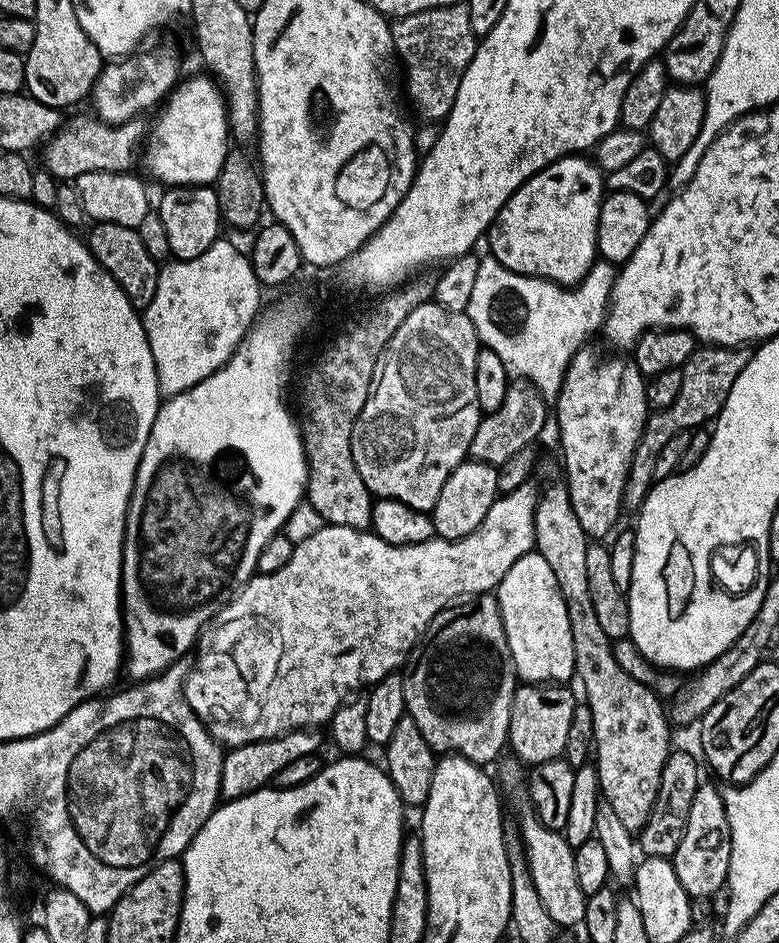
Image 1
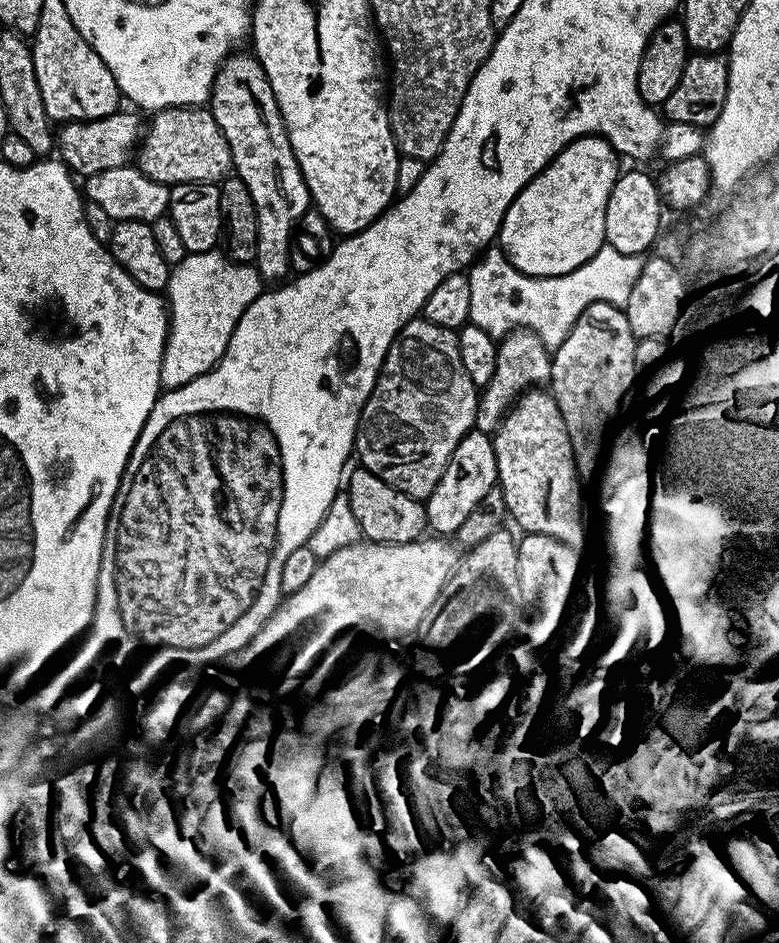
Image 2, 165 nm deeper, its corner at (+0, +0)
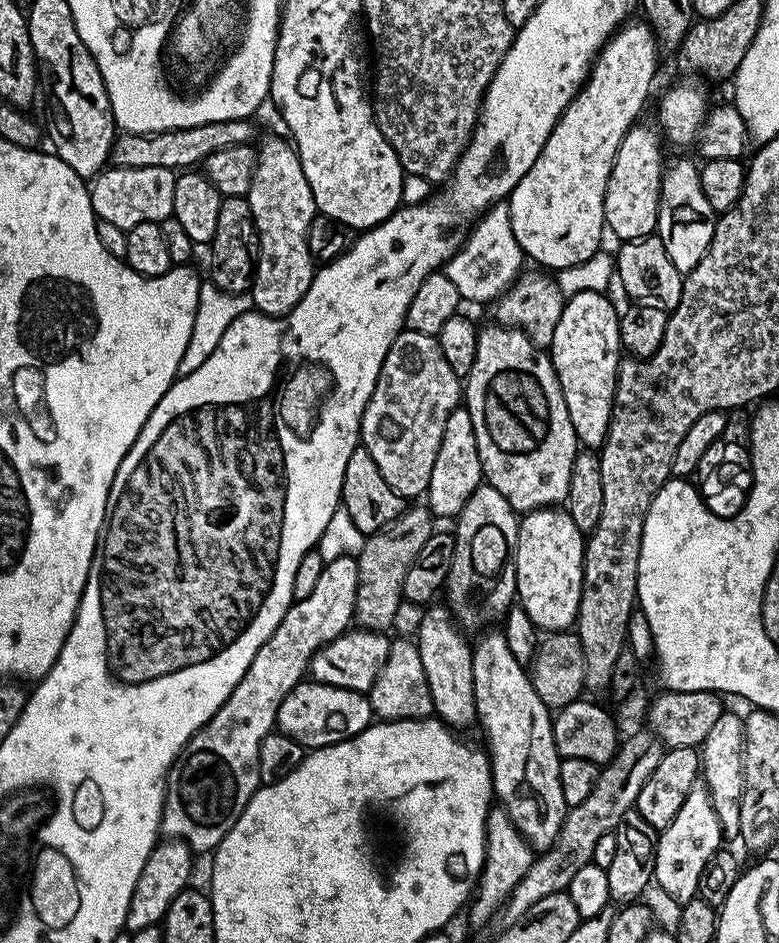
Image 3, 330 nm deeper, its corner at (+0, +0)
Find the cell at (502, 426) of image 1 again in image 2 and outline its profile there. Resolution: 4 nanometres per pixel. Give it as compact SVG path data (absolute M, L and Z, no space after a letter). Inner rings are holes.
M515 328L513 332L499 337L496 346L496 361L494 362L494 378L479 393L476 402L476 427L477 432L495 433L500 426L500 421L513 407L514 401L521 392L544 386L552 378L552 357L550 350L538 338L536 332L525 328Z

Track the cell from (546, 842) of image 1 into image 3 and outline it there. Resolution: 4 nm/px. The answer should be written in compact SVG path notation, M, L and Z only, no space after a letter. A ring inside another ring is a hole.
M488 630L472 650L474 670L474 702L479 727L484 727L488 739L486 751L492 766L492 791L495 799L508 811L508 817L537 853L546 851L558 838L564 816L568 813L566 798L562 798L562 782L558 778L561 754L556 739L553 713L542 702L538 690L534 690L529 669L510 654L503 631Z

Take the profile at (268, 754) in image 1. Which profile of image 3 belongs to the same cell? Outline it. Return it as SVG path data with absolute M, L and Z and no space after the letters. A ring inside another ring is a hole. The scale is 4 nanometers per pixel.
M313 679L296 684L276 712L276 728L294 738L294 742L306 750L325 748L349 740L351 736L366 730L373 720L372 707L365 693L319 684Z

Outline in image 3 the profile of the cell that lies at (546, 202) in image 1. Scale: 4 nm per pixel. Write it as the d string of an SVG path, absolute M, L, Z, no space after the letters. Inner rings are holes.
M628 22L617 28L600 49L596 59L592 61L592 70L580 93L560 115L560 121L554 126L550 138L546 138L542 154L538 154L534 166L530 166L522 182L518 182L512 195L507 197L510 226L514 226L514 238L518 238L518 246L529 261L537 260L538 263L545 264L540 265L545 269L573 268L575 264L586 262L594 253L601 251L600 239L606 236L604 199L610 170L614 166L614 158L618 154L622 138L639 121L636 119L648 100L648 91L656 76L656 36L647 23L632 23Z

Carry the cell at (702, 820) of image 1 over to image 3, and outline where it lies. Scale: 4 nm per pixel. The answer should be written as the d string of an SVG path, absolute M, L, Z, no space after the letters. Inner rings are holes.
M724 710L718 722L706 734L700 745L700 771L702 783L707 788L718 814L720 829L725 837L740 835L740 815L742 814L742 790L744 789L744 722L730 710Z

